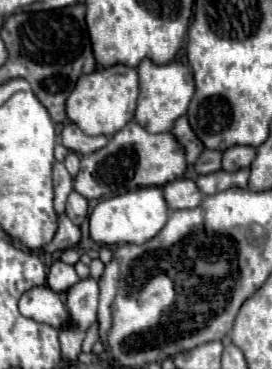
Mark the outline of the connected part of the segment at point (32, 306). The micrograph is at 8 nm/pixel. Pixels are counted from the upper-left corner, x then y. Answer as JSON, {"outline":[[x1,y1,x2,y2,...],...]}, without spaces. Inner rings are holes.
{"outline":[[38,285,20,297,20,313,34,321,54,325,60,329,66,325,66,307,56,291,48,285]]}

